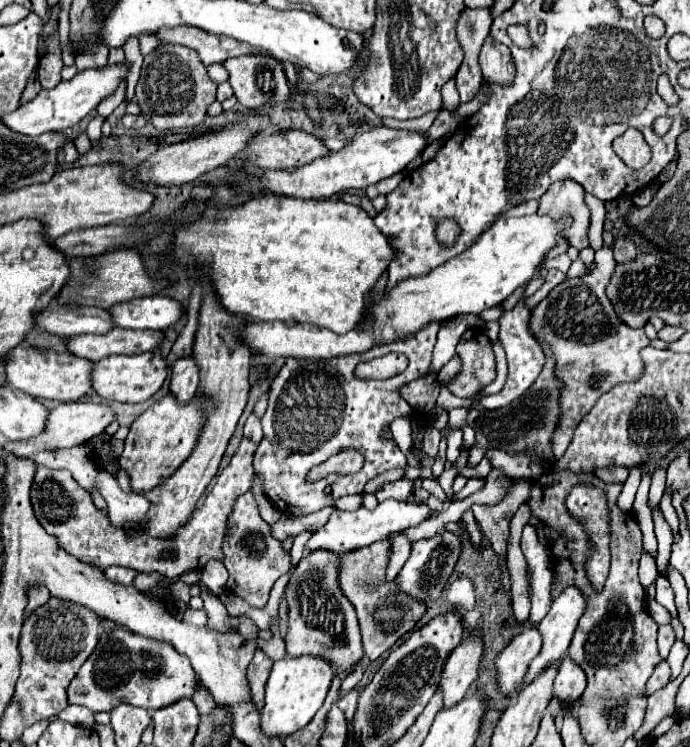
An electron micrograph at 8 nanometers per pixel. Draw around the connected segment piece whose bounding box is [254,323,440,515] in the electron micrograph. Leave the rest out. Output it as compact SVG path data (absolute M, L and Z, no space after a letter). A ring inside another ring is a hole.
M428 323L406 339L374 345L370 351L334 359L286 359L284 367L270 385L268 409L262 417L264 439L254 453L254 469L264 479L264 491L284 515L314 513L344 495L362 493L364 485L380 473L406 467L404 453L394 439L384 439L384 429L398 417L408 417L410 421L418 419L418 411L402 399L400 389L430 375L432 349L438 329L440 323ZM390 351L404 353L408 357L408 369L404 373L386 381L366 381L354 375L356 363L382 357ZM346 447L358 447L358 453L364 457L364 465L358 473L330 473L320 481L306 481L312 467L324 463ZM326 485L332 487L330 495L324 493Z

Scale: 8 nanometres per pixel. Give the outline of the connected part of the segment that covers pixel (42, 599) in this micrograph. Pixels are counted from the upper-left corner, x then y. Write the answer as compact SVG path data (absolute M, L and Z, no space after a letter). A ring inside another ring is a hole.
M32 587L32 591L28 591L28 599L26 615L32 615L38 607L42 607L44 603L50 601L50 595L48 595L48 591L44 591L44 587Z

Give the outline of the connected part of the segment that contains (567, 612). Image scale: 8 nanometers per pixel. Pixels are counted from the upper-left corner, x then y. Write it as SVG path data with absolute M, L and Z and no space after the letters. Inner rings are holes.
M574 585L566 587L552 601L548 615L538 623L540 633L544 635L544 647L542 647L540 655L532 661L532 667L530 667L522 687L526 683L530 683L536 675L540 675L548 663L566 655L570 641L572 641L572 635L576 631L576 625L584 613L584 607L586 607L586 597Z

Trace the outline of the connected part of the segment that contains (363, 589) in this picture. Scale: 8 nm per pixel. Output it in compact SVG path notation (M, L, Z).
M374 543L370 547L356 549L354 553L344 553L340 557L340 585L344 595L352 601L358 621L360 621L360 631L362 631L362 643L364 643L364 653L368 661L378 659L382 653L386 653L404 633L412 631L416 621L424 615L426 607L420 607L420 603L412 603L412 599L404 599L400 591L396 591L396 581L386 583L384 581L384 571L390 555L390 545L380 545Z

